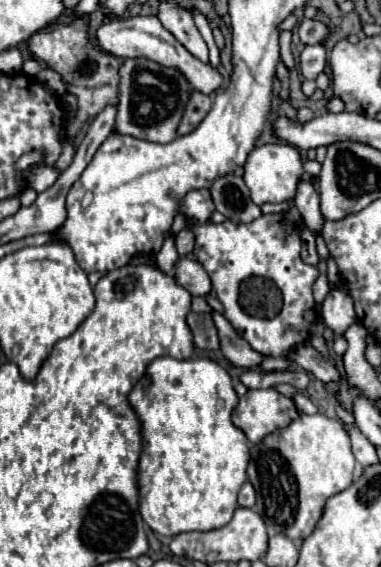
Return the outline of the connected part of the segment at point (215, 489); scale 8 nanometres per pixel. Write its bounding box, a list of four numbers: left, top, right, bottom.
[129,357,249,537]

